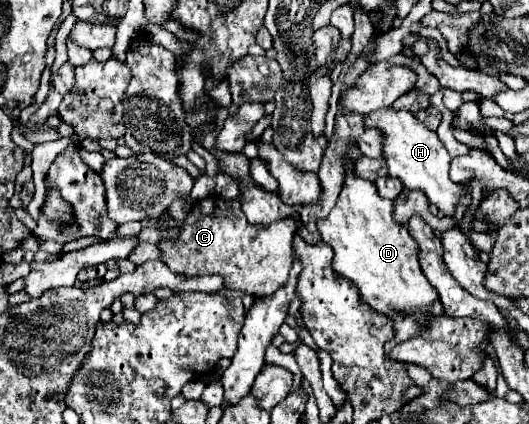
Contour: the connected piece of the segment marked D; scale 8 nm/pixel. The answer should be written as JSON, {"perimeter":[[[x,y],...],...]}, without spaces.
{"perimeter":[[[344,158],[344,172],[344,186],[340,190],[336,206],[326,218],[316,220],[318,232],[322,240],[334,250],[332,270],[336,270],[336,276],[352,282],[368,306],[394,320],[396,338],[386,344],[390,352],[394,344],[408,340],[420,332],[420,326],[412,318],[400,318],[396,312],[416,312],[418,306],[428,308],[434,300],[438,300],[438,294],[420,268],[418,246],[410,236],[408,226],[400,226],[400,222],[392,218],[392,200],[380,198],[374,182],[358,178],[354,174],[352,160]]]}

